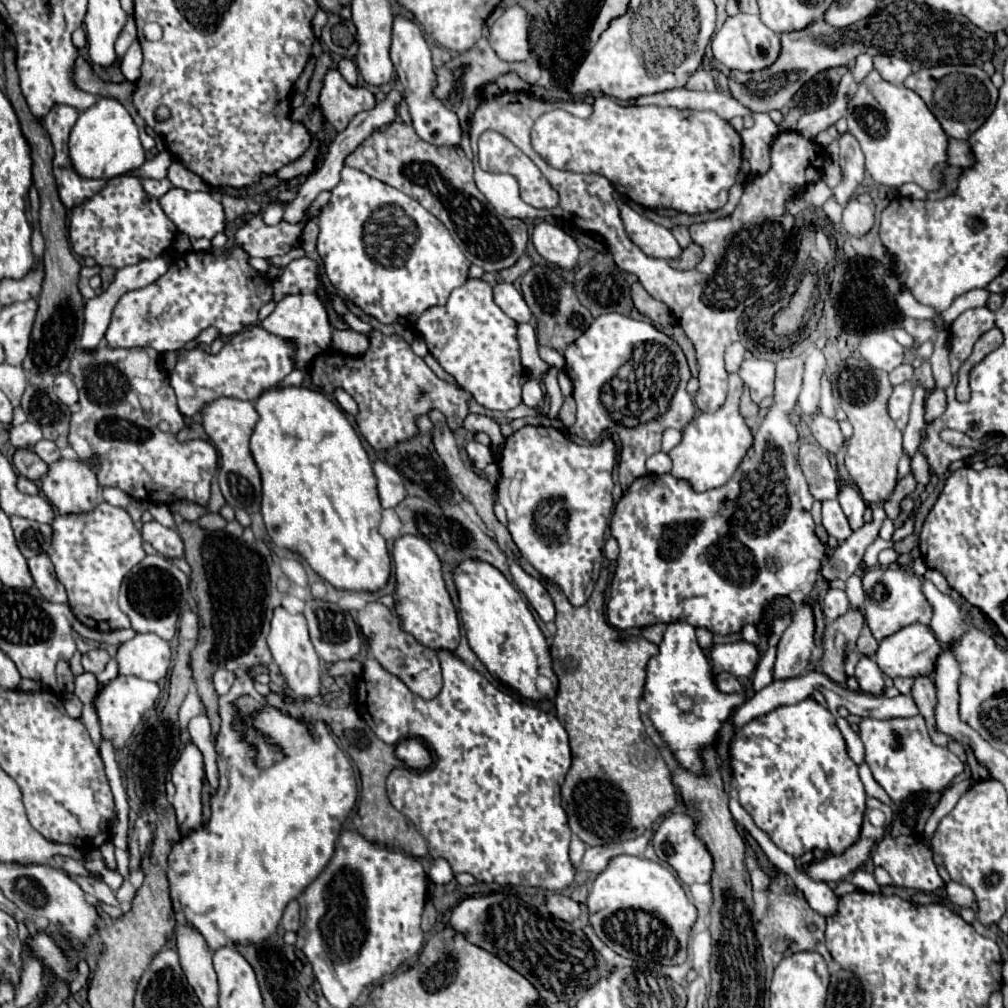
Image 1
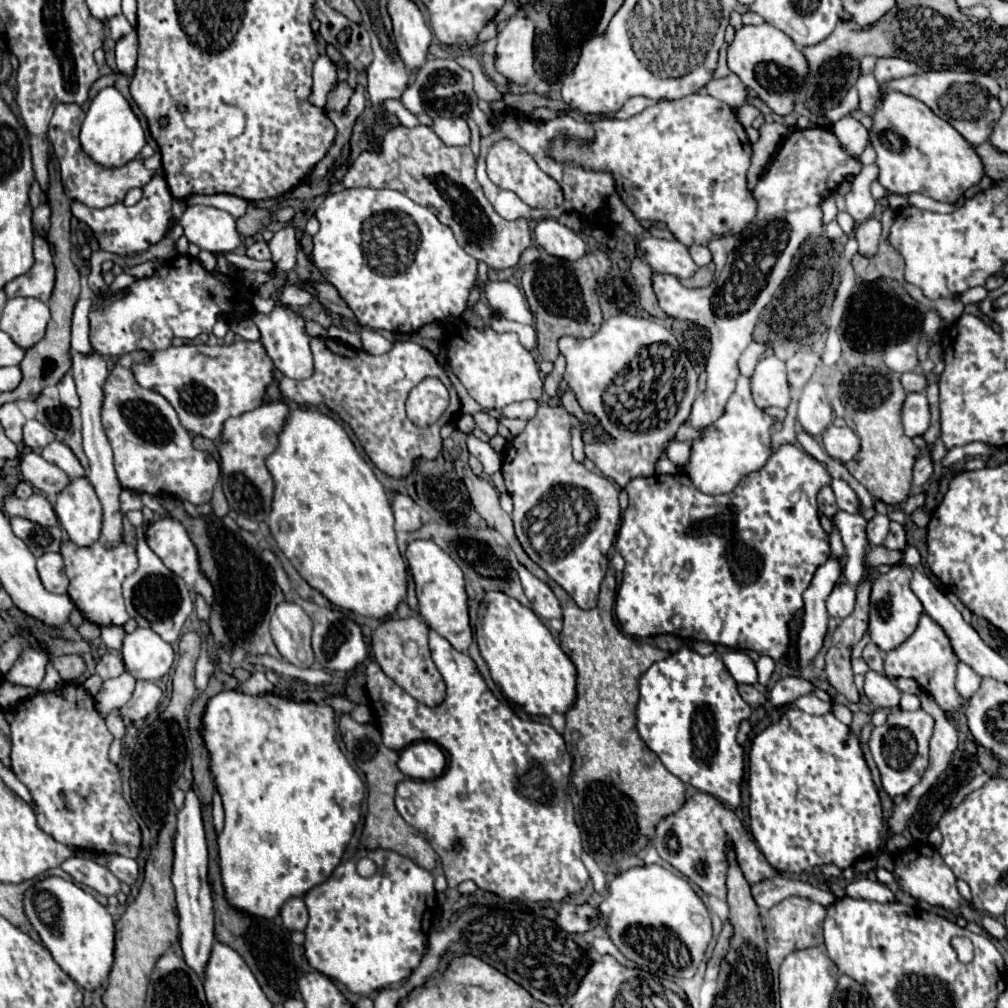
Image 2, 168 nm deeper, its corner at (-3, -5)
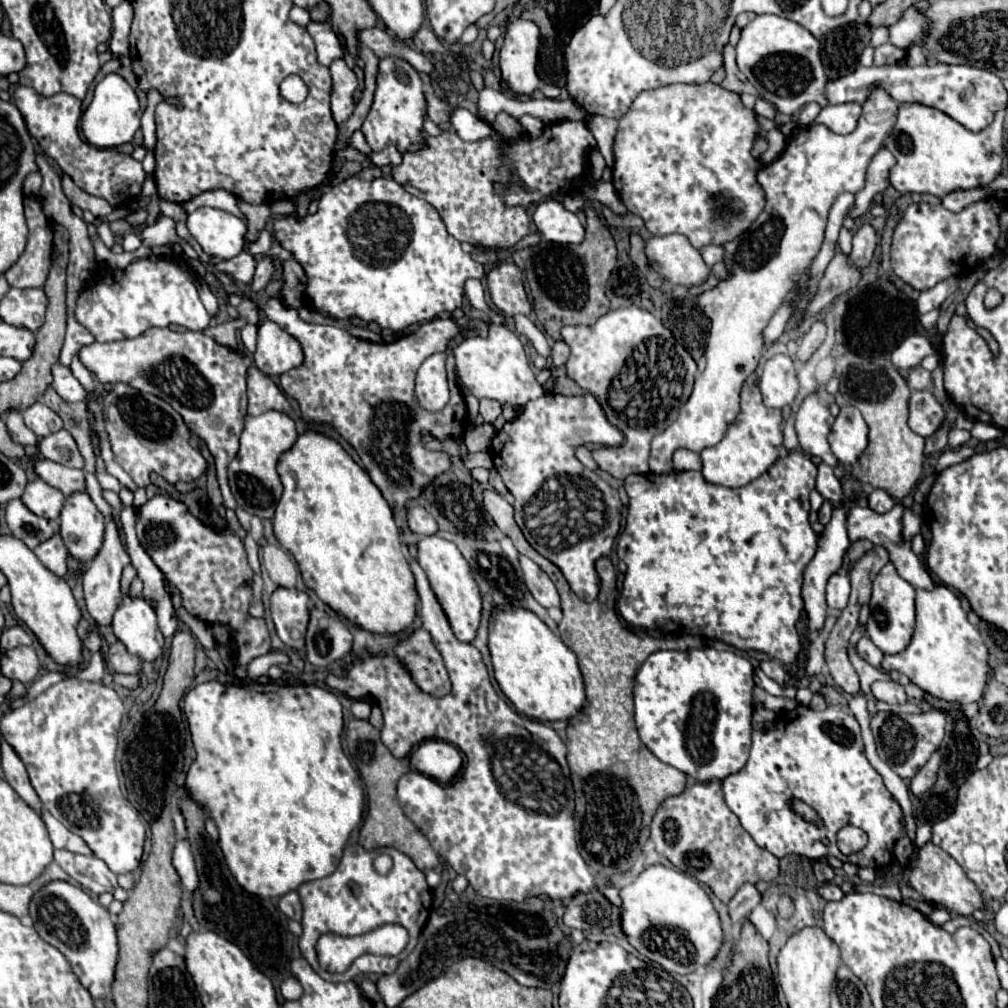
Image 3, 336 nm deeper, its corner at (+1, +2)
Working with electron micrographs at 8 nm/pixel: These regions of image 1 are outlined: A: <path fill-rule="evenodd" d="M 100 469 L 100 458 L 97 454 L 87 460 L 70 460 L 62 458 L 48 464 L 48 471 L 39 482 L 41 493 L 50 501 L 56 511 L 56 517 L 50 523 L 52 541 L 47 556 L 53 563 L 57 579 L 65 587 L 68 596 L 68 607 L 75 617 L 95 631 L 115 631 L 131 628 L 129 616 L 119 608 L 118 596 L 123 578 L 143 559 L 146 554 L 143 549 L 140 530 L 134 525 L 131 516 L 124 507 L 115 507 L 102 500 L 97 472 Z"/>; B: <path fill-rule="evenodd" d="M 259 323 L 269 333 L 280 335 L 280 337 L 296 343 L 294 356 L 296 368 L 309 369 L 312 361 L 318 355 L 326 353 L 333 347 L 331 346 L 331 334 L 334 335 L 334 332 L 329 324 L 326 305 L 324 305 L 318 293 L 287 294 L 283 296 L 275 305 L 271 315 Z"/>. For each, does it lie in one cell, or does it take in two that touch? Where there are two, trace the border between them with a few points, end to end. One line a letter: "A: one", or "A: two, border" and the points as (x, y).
A: two, border (102, 501), (90, 510), (57, 513)
B: one

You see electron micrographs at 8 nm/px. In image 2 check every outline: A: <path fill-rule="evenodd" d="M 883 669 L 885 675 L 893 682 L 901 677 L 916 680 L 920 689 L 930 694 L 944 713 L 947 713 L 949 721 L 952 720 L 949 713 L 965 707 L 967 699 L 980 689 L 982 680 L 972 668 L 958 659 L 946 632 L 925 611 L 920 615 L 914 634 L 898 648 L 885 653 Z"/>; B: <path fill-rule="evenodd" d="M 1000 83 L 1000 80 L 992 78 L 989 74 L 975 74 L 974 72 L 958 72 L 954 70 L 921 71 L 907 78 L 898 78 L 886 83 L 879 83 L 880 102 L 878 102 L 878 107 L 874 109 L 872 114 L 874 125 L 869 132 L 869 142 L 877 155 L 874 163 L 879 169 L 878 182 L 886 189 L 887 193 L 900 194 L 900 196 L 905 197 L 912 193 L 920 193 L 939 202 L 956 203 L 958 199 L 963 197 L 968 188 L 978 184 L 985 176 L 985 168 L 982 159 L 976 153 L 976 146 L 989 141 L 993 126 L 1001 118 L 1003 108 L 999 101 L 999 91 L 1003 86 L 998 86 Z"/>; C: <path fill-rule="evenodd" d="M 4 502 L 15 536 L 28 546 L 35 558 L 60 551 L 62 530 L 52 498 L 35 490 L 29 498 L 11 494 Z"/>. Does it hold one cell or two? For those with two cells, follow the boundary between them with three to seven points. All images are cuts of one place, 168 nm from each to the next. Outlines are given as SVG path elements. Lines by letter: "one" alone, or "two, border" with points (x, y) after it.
A: two, border (960, 660), (956, 664), (955, 689), (962, 698), (966, 699)
B: two, border (880, 100), (889, 90), (911, 95), (925, 103), (975, 146)
C: two, border (8, 518), (10, 516), (18, 516), (36, 521), (45, 526), (58, 525)

